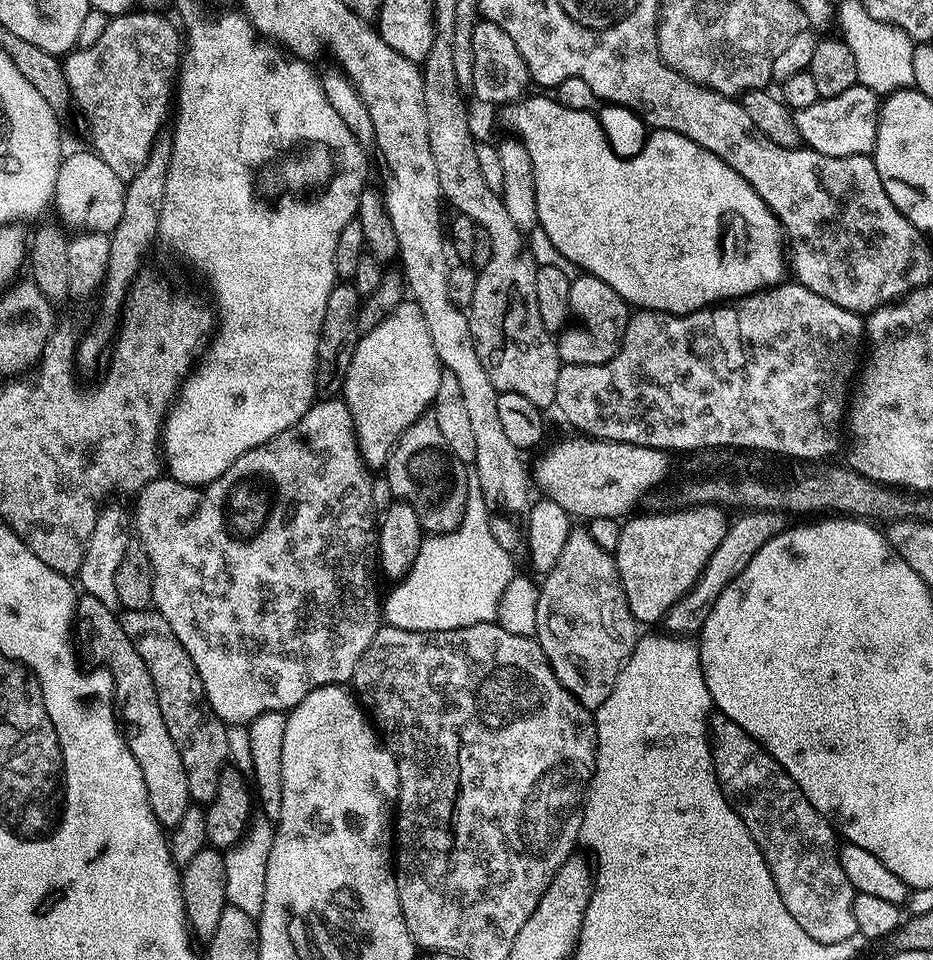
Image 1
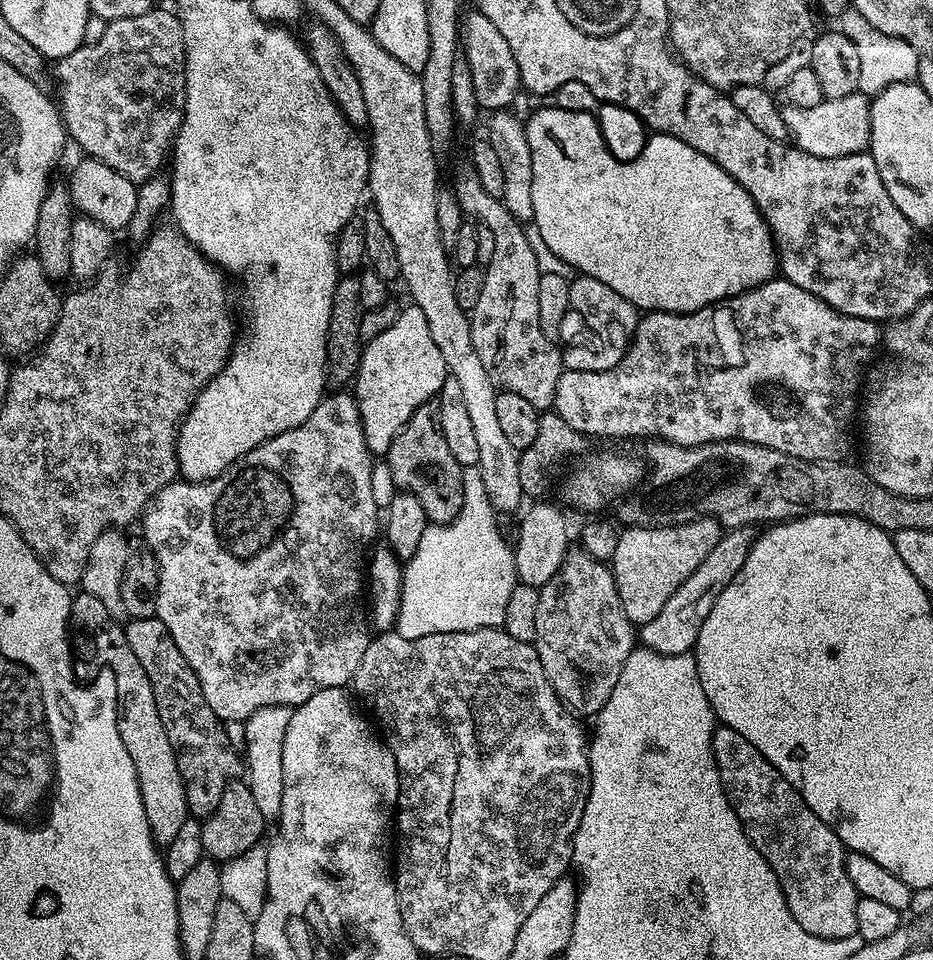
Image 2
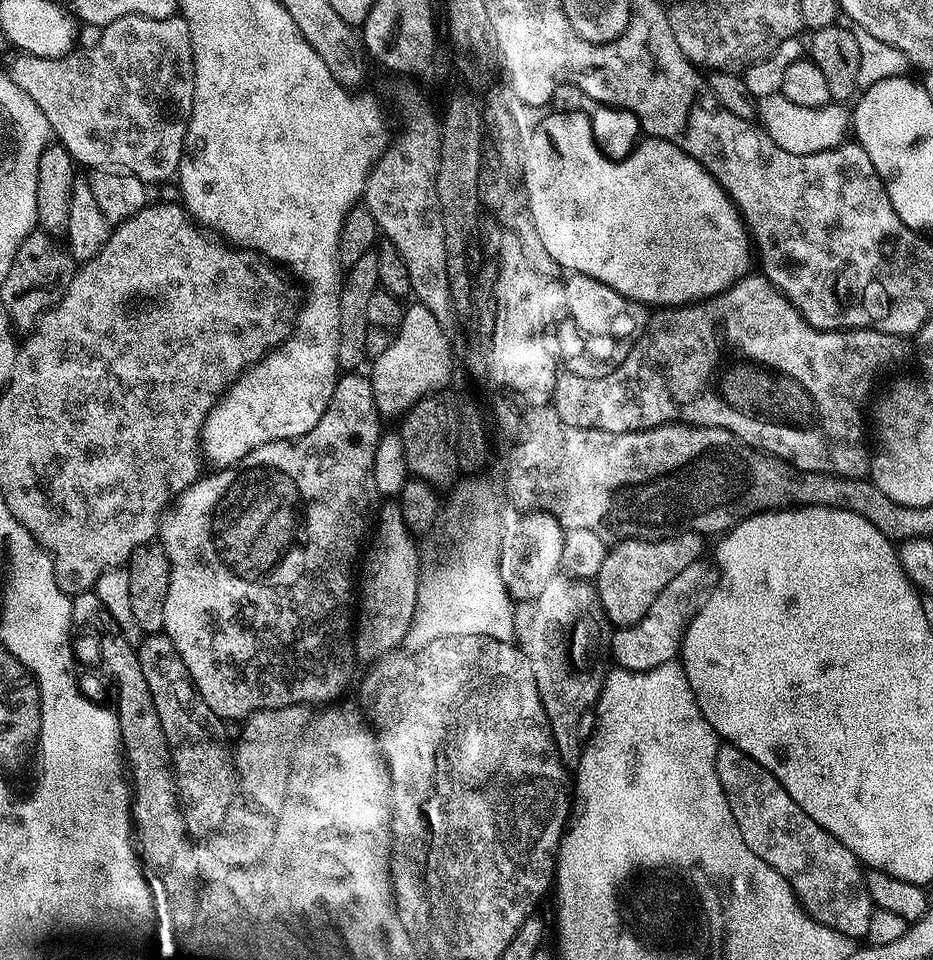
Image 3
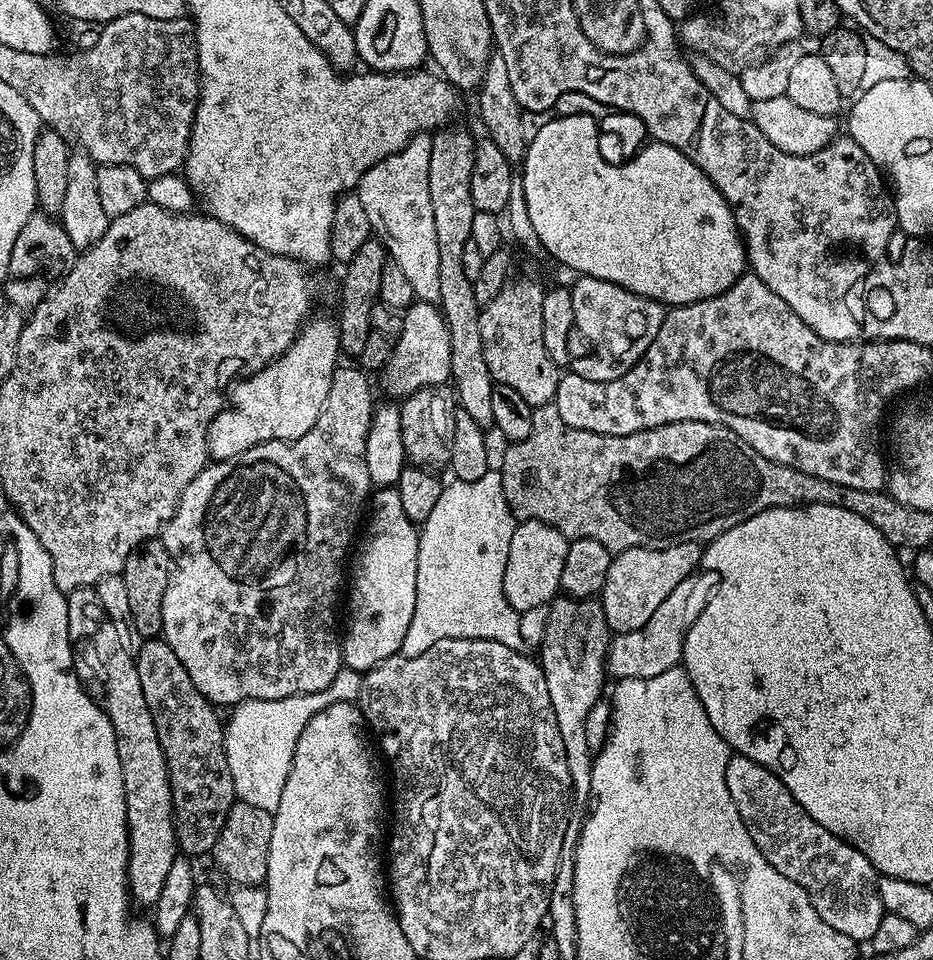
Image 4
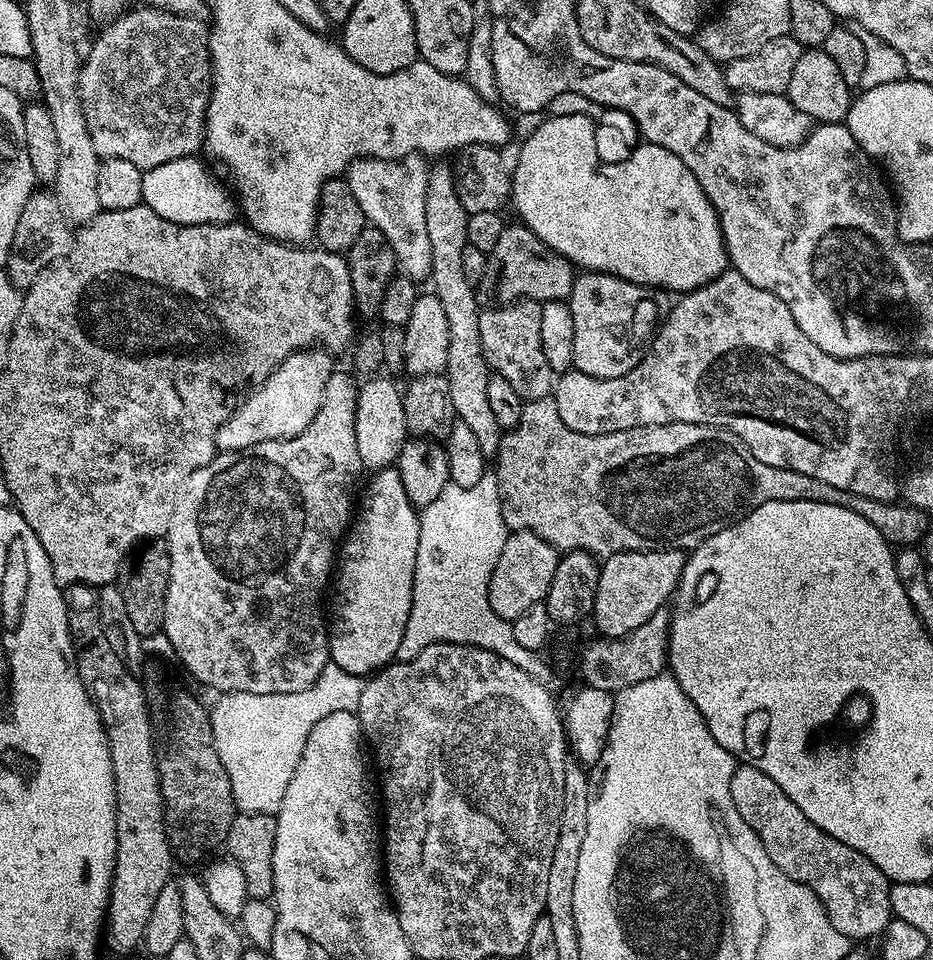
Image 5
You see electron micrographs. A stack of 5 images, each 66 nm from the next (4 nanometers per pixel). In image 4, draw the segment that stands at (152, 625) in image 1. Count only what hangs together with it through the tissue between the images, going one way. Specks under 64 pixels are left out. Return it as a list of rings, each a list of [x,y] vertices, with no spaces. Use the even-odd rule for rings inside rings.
[[[148,638],[135,649],[138,679],[142,681],[142,692],[146,694],[146,706],[150,706],[150,714],[154,714],[154,726],[158,730],[158,742],[162,742],[162,750],[168,767],[168,777],[172,787],[172,811],[176,817],[176,842],[181,853],[189,857],[211,853],[212,847],[220,837],[222,826],[230,814],[233,804],[237,803],[234,790],[234,778],[230,774],[230,766],[224,753],[224,724],[222,716],[208,699],[190,682],[190,674],[186,674],[186,666],[178,662],[178,654],[163,638]]]

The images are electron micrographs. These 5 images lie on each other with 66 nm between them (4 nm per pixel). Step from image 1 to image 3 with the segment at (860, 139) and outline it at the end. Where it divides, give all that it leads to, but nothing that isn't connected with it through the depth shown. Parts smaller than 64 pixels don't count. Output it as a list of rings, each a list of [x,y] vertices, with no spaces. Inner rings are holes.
[[[765,96],[758,104],[758,118],[763,131],[782,150],[790,150],[790,154],[814,154],[837,148],[850,136],[850,112],[843,103],[830,102],[821,108],[810,106],[794,106],[790,98],[781,96]]]

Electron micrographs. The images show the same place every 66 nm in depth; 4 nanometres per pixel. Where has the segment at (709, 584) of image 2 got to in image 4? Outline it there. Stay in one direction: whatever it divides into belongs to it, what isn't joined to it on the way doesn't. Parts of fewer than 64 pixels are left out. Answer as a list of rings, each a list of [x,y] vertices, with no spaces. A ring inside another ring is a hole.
[[[686,579],[674,586],[666,600],[659,603],[658,610],[650,614],[646,626],[611,637],[606,657],[606,672],[609,677],[616,680],[654,678],[654,674],[662,674],[681,663],[684,635],[688,633],[688,625],[694,619],[693,613],[688,613],[688,603],[692,600],[692,583],[691,579]]]

